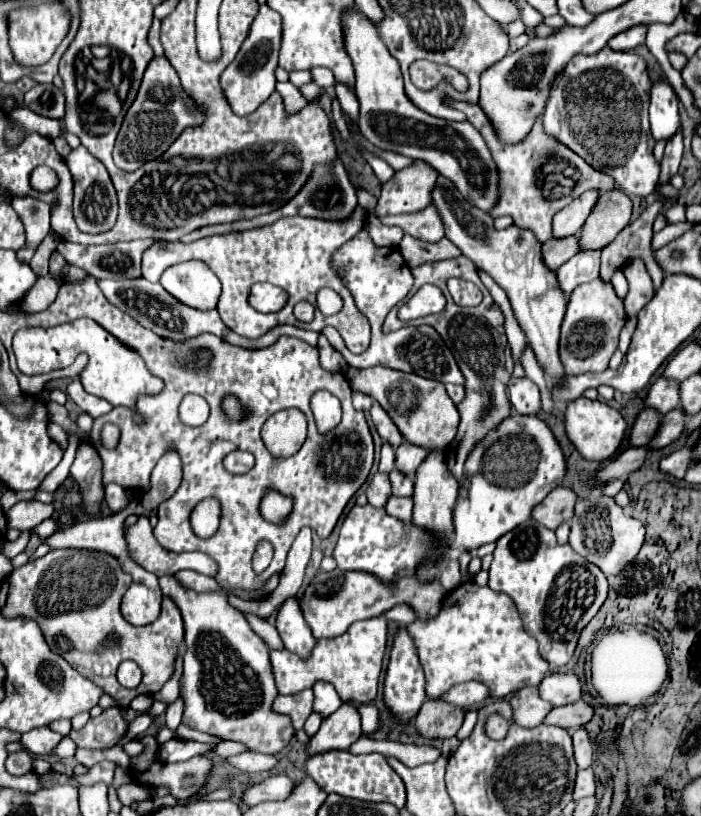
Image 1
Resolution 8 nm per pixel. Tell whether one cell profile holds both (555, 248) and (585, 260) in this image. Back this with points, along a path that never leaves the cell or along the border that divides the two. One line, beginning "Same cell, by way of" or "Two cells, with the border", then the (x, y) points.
Two cells, with the border (556, 271), (562, 265), (564, 265), (566, 261), (569, 261), (572, 257), (574, 257), (574, 255), (577, 255), (581, 250)

